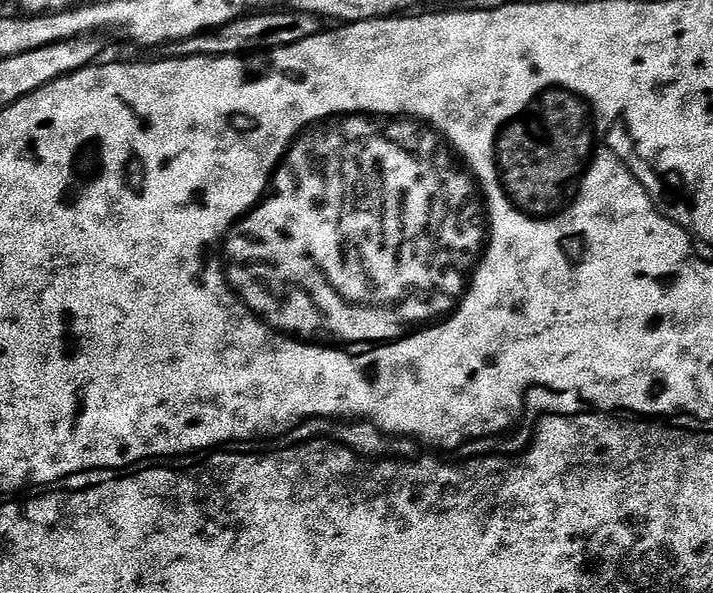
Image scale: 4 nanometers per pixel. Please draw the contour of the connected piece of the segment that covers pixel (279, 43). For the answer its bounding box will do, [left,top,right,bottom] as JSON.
[167,10,322,60]

